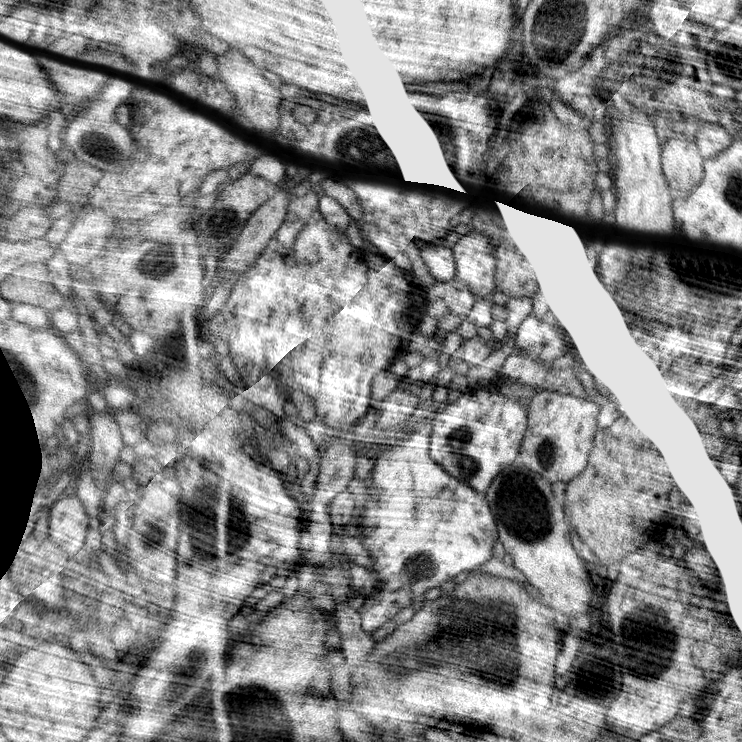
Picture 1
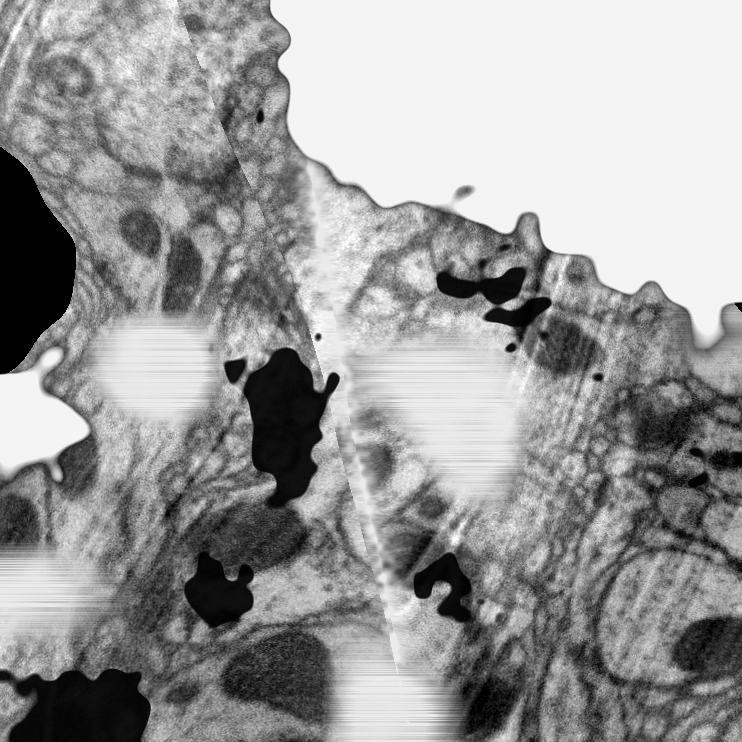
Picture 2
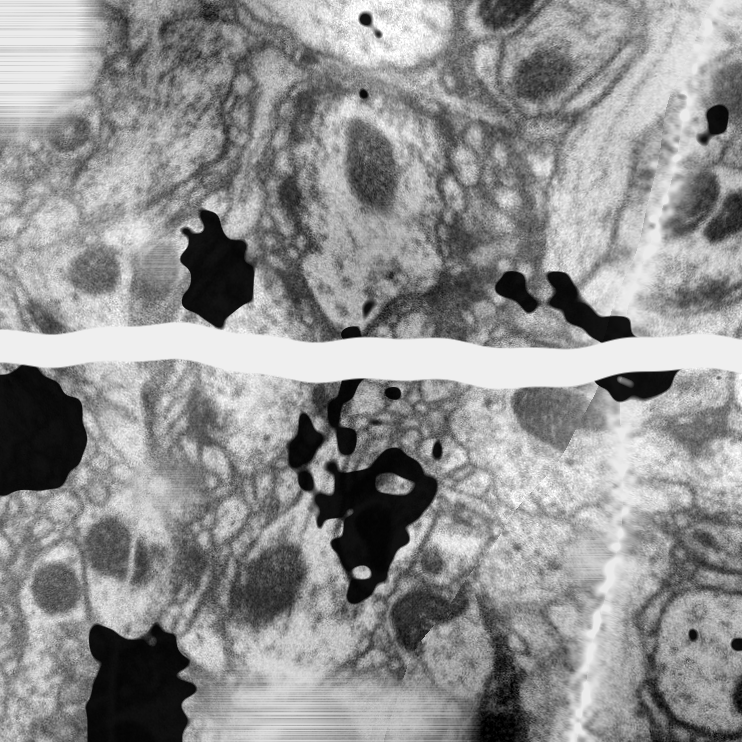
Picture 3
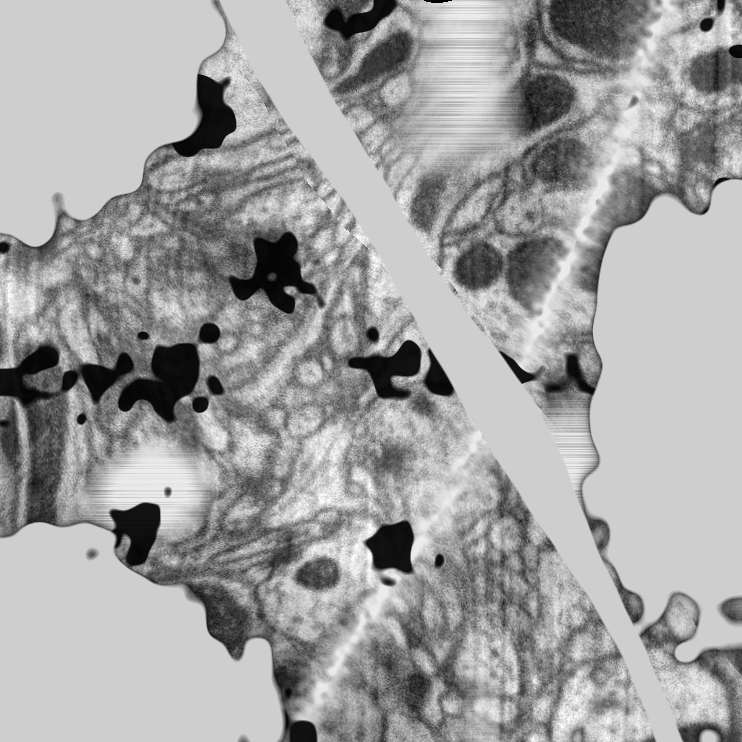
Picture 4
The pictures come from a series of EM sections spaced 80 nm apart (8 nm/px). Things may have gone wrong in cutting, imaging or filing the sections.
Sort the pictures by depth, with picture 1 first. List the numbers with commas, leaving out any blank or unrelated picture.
1, 3, 2, 4

